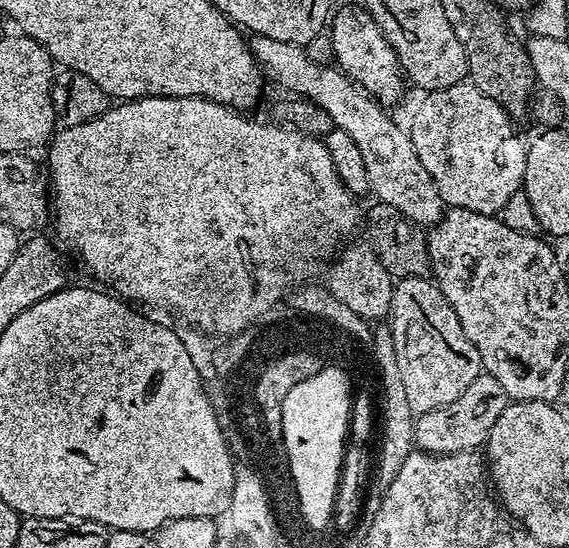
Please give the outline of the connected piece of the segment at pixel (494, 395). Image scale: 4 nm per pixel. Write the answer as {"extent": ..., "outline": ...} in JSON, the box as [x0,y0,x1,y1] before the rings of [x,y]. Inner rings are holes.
{"extent":[414,375,511,456],"outline":[[[480,375],[460,398],[448,402],[448,406],[436,406],[436,410],[421,413],[414,422],[414,442],[421,451],[431,456],[447,456],[453,452],[472,452],[481,449],[487,443],[489,432],[507,404],[511,403],[504,386],[496,378]]]}

